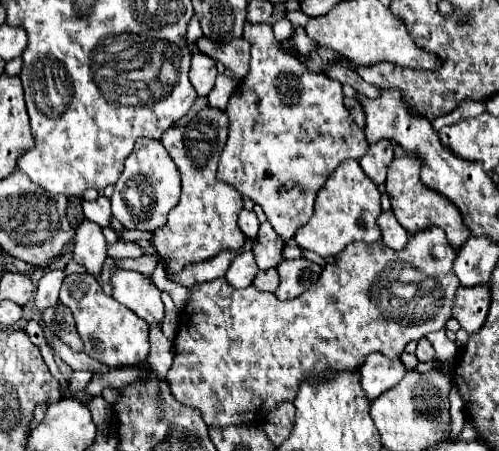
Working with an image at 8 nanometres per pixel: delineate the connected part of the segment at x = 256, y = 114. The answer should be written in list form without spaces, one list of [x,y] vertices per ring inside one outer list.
[[[245,21],[243,37],[251,41],[251,69],[229,99],[229,139],[221,153],[217,177],[233,185],[243,197],[251,197],[263,207],[269,223],[283,241],[291,241],[295,231],[303,227],[313,213],[313,201],[319,187],[325,183],[335,165],[345,159],[361,159],[369,143],[363,129],[355,125],[351,113],[343,105],[343,87],[339,81],[323,73],[311,73],[291,53],[283,53],[269,25],[251,25]]]

